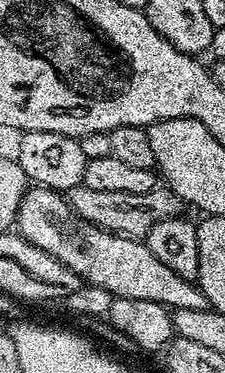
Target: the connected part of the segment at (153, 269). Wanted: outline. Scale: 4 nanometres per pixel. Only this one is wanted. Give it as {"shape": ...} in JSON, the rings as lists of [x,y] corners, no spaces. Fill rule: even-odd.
{"shape":[[[28,186],[20,201],[17,231],[25,241],[44,250],[49,257],[67,266],[92,287],[105,289],[112,296],[157,301],[161,306],[175,311],[209,307],[198,282],[177,277],[169,265],[153,257],[146,242],[130,239],[127,235],[114,235],[104,227],[86,223],[76,215],[70,202],[60,192],[51,191],[48,187]]]}

